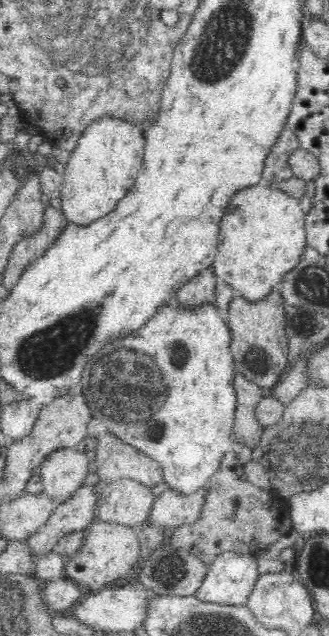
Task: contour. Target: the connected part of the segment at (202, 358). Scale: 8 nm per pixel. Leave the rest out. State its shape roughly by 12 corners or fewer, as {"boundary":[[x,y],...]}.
{"boundary":[[170,302],[86,362],[118,438],[195,494],[232,451],[230,331]]}

